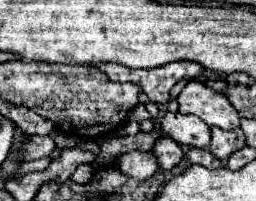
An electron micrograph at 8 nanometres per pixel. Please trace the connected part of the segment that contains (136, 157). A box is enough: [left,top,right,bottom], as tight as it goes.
[118,151,158,181]

